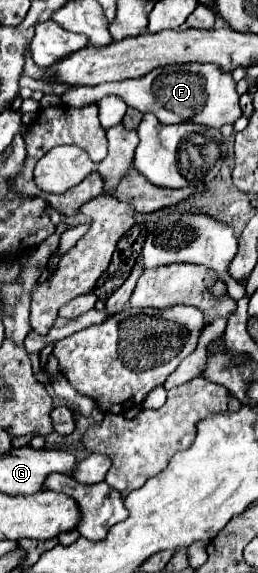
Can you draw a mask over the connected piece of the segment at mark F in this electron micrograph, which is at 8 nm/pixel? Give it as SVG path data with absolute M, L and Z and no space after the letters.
M183 64L183 66L167 66L157 70L155 74L147 74L135 80L109 82L97 86L77 86L61 96L67 106L89 106L97 104L105 96L121 96L129 106L151 112L159 118L161 124L183 124L195 122L209 128L221 128L223 124L233 124L242 116L239 105L240 95L236 91L236 82L231 74L221 72L215 64Z

